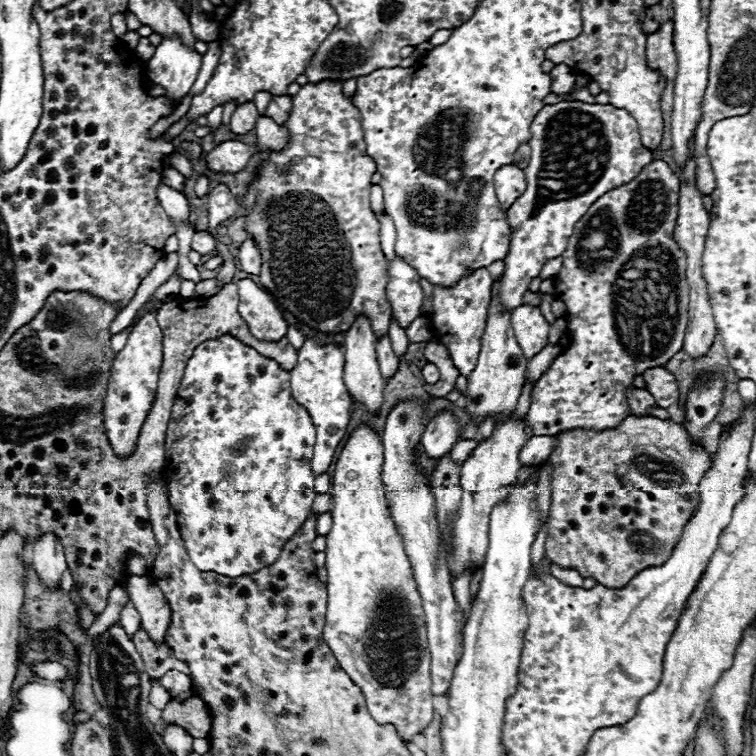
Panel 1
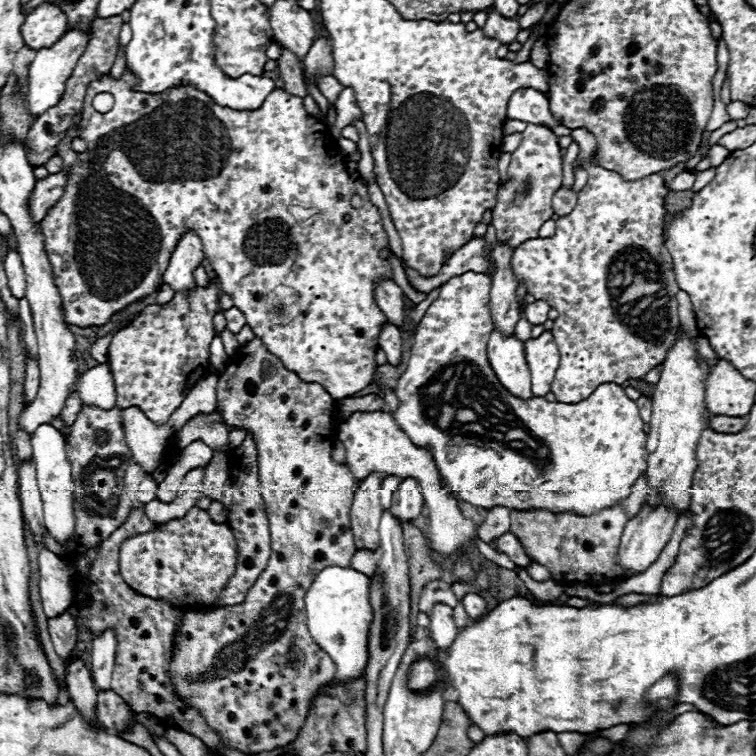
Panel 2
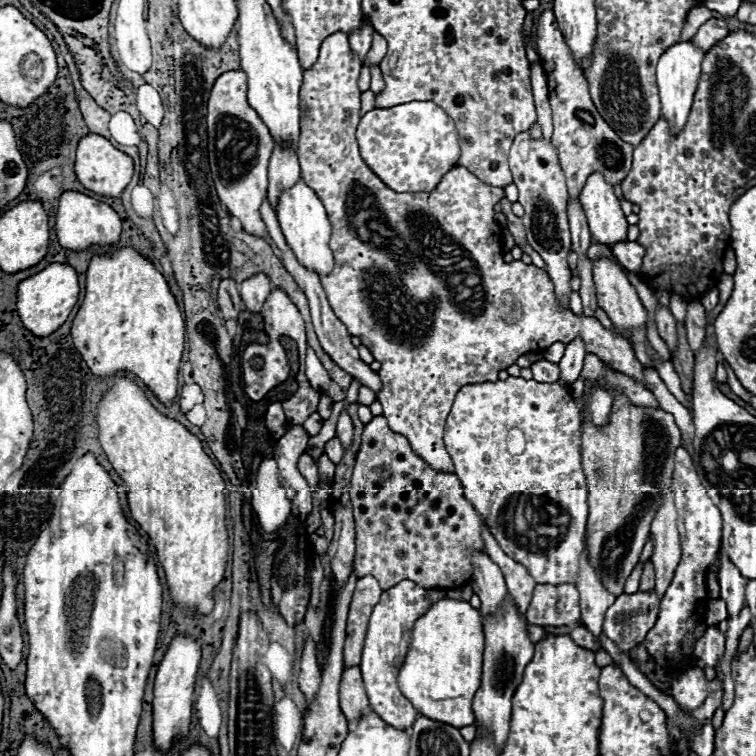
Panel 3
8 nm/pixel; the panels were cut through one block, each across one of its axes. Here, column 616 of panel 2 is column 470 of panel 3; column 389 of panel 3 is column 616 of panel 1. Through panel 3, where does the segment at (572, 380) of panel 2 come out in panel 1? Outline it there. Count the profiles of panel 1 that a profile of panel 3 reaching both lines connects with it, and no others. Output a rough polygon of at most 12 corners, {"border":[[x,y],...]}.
{"border":[[662,160],[576,222],[570,348],[534,434],[612,428],[682,350],[680,182]]}

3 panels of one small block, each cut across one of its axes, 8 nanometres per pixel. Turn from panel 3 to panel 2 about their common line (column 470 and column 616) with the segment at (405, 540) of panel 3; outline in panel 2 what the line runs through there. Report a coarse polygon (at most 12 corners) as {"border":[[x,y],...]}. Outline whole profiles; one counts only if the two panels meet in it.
{"border":[[624,504],[590,516],[512,510],[510,532],[556,582],[620,576]]}

